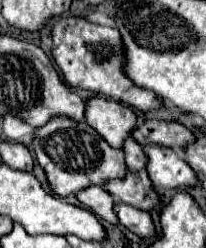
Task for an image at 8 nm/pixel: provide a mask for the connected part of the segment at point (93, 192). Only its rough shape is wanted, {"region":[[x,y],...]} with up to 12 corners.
{"region":[[87,187],[77,199],[97,217],[119,223],[113,195],[103,187]]}

